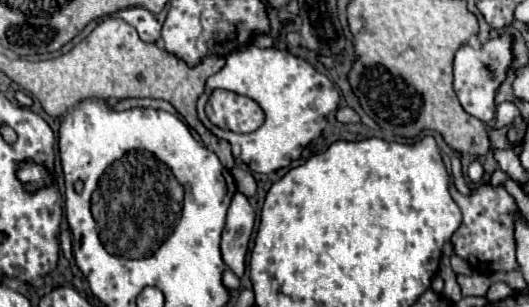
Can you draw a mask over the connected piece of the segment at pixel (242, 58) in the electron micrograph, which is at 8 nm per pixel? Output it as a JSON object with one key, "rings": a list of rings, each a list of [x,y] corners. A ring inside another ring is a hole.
{"rings":[[[248,44],[228,54],[224,68],[208,78],[206,90],[198,100],[198,118],[214,136],[228,140],[230,144],[240,144],[242,162],[252,172],[270,174],[290,166],[294,160],[300,158],[304,146],[322,136],[322,130],[328,122],[328,114],[338,108],[338,102],[340,94],[332,80],[314,70],[306,60],[296,58],[286,50],[262,50],[254,44]],[[216,88],[230,90],[256,100],[258,106],[264,110],[264,124],[250,134],[234,134],[230,130],[220,130],[218,126],[212,126],[212,122],[204,114],[204,106],[212,90]]]}

